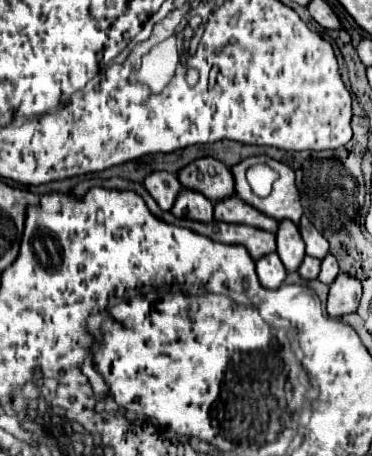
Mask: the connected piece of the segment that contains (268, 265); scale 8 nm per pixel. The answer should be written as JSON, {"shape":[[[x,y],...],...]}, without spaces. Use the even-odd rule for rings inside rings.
{"shape":[[[277,253],[273,255],[265,255],[261,259],[255,261],[257,263],[257,275],[259,275],[259,283],[267,289],[277,289],[285,277],[287,277],[287,271],[279,259]]]}

